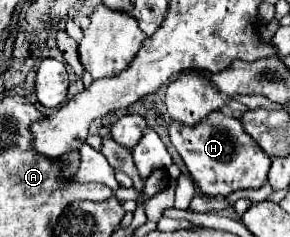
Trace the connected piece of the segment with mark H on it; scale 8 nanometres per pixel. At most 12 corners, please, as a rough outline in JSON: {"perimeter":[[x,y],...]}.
{"perimeter":[[211,112],[169,138],[207,196],[267,182],[271,156]]}

